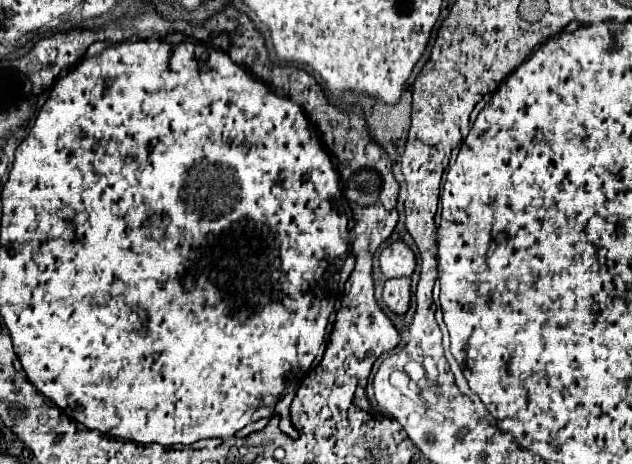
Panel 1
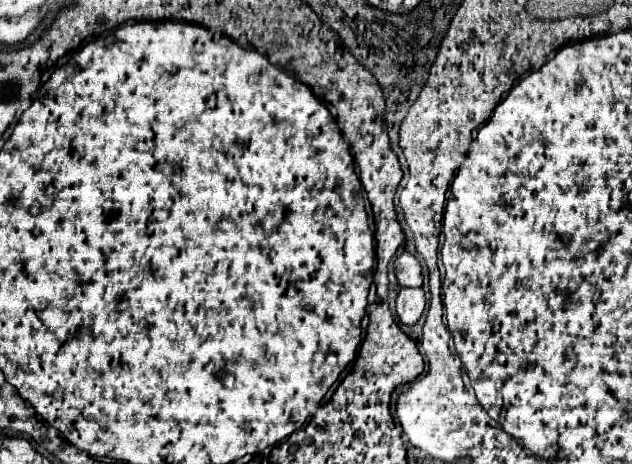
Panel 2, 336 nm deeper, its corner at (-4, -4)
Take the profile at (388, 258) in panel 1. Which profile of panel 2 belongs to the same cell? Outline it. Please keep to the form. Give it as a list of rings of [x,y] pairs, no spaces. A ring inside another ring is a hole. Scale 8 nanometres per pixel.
[[[404,251],[402,255],[396,257],[394,267],[396,267],[396,279],[402,287],[420,287],[422,285],[422,269],[414,255]]]

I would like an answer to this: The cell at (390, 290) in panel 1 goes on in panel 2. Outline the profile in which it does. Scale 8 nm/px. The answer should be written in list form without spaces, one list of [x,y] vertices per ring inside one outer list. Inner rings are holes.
[[[420,287],[418,289],[400,289],[400,293],[396,297],[396,313],[404,325],[414,325],[420,319],[424,307],[426,307],[426,297]]]

